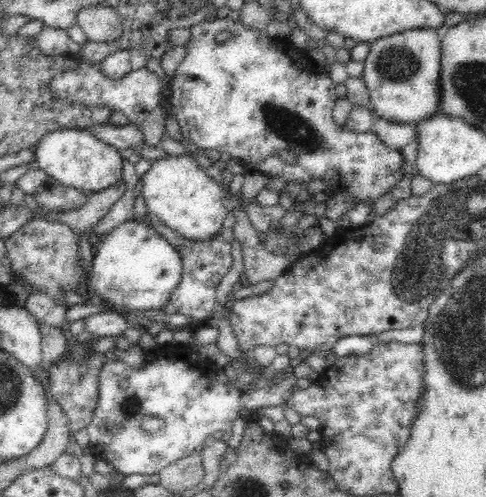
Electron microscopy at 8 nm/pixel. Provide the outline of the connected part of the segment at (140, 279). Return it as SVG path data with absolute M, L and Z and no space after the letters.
M132 220L121 223L98 245L93 256L90 288L96 301L124 309L160 309L180 281L180 254L160 233Z

